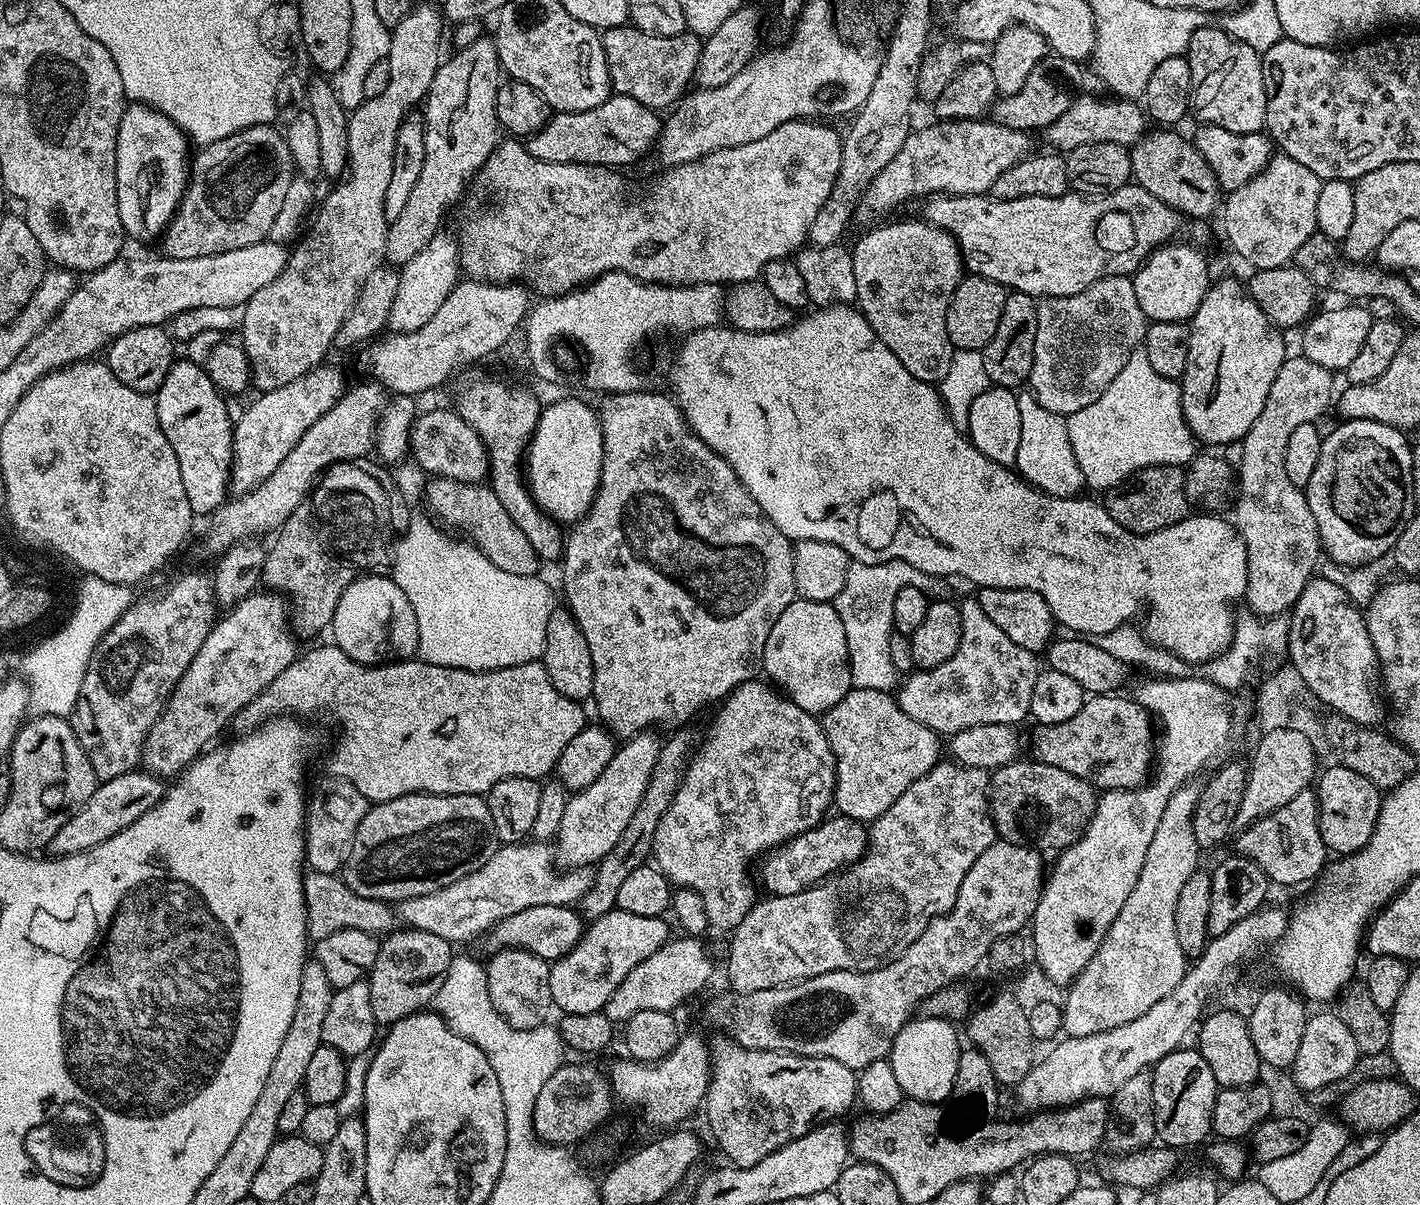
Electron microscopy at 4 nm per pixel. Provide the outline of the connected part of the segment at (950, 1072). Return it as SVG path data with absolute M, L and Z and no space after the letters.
M921 1015L920 1020L916 1019L909 1019L908 1023L902 1026L902 1030L898 1030L892 1050L886 1058L891 1062L898 1078L898 1086L902 1086L909 1101L943 1105L944 1099L952 1096L954 1074L958 1074L962 1043L960 1044L960 1036L956 1033L957 1025L937 1016Z

